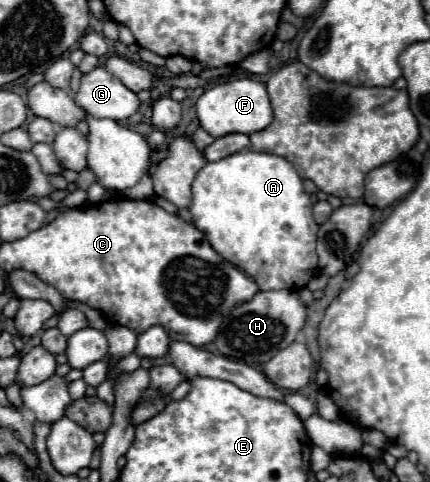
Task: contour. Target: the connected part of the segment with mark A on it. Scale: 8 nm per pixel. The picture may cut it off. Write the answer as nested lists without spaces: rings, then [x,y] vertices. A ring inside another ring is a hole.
[[[241,150],[237,154],[231,154],[227,158],[221,158],[217,162],[207,162],[201,172],[197,174],[195,182],[193,182],[193,202],[191,202],[191,208],[189,212],[193,214],[193,224],[205,232],[209,244],[213,246],[213,250],[217,254],[221,254],[225,260],[229,260],[231,264],[243,268],[247,274],[251,274],[259,286],[259,290],[293,290],[293,288],[303,288],[315,274],[317,274],[317,252],[315,252],[315,240],[317,240],[317,224],[313,220],[313,214],[311,214],[311,198],[309,194],[305,192],[303,188],[303,180],[297,172],[297,166],[289,160],[285,160],[283,156],[273,156],[273,154],[259,154],[259,152],[253,152],[253,150]]]

